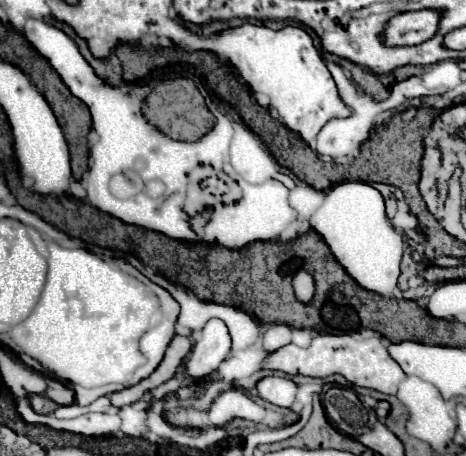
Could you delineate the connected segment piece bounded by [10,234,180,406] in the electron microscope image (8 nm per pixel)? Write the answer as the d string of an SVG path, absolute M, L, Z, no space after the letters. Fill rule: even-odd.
M46 234L42 236L48 242L44 290L34 312L10 330L14 342L38 360L44 370L73 384L80 406L148 378L162 362L174 334L180 306L172 300L172 294L158 284L156 294L152 294L138 278L110 266L98 254L84 248L64 248ZM160 308L164 320L151 330L152 316Z

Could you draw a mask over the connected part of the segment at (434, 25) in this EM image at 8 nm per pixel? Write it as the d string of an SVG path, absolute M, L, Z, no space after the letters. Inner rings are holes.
M418 10L418 12L404 12L394 16L386 30L384 42L388 46L410 46L422 44L430 40L440 24L440 12L436 10Z

